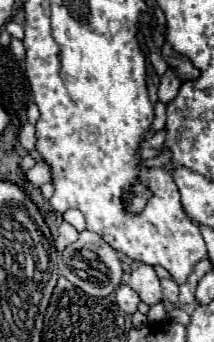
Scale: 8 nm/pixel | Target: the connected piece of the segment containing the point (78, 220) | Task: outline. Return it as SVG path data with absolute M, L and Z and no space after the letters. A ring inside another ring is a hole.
M68 209L68 211L64 213L64 219L66 219L68 223L72 223L78 231L84 231L84 229L86 229L84 215L82 215L82 211L78 211L78 209Z

